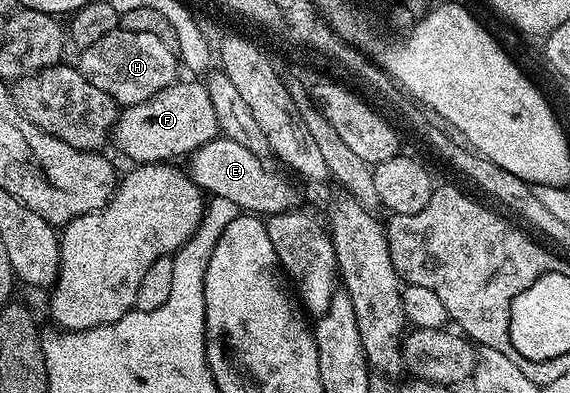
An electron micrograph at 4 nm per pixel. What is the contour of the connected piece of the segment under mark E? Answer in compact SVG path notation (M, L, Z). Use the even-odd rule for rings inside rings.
M218 136L188 155L187 173L206 195L231 200L231 204L235 204L241 212L268 216L298 209L302 205L296 186L298 183L288 182L265 161L262 155L251 152L251 148L243 148L243 144L238 144L236 140Z

